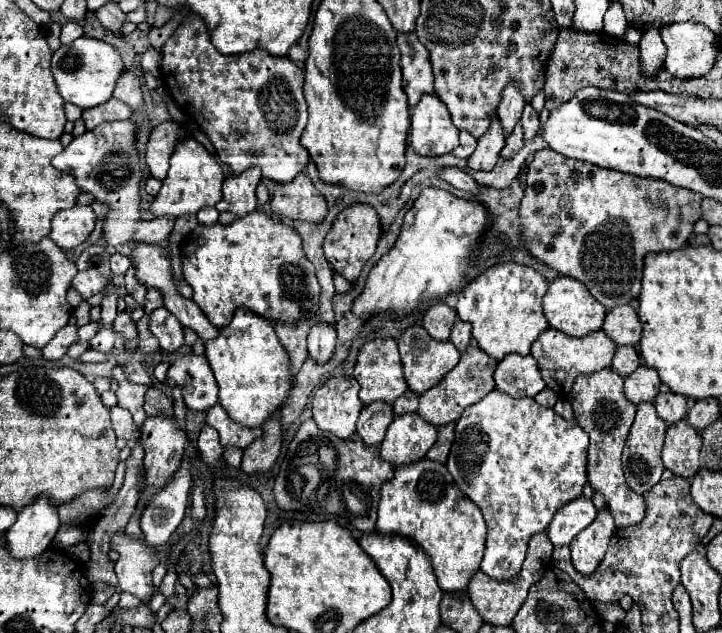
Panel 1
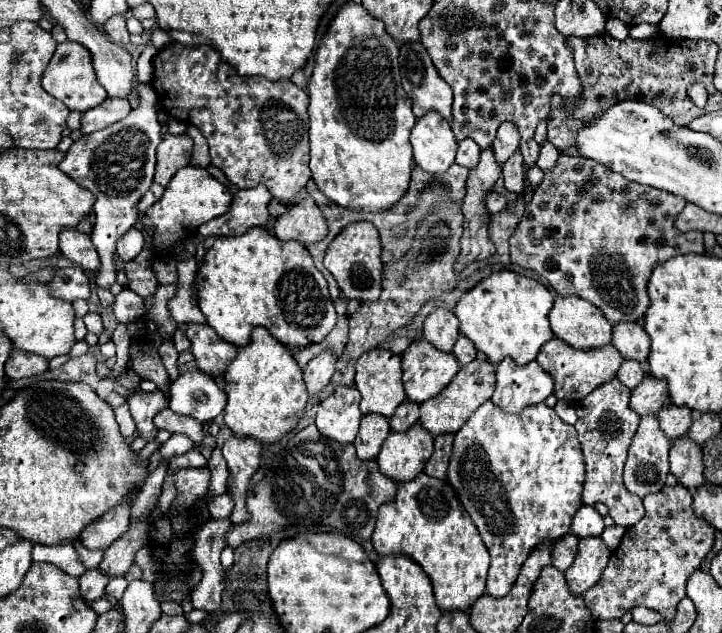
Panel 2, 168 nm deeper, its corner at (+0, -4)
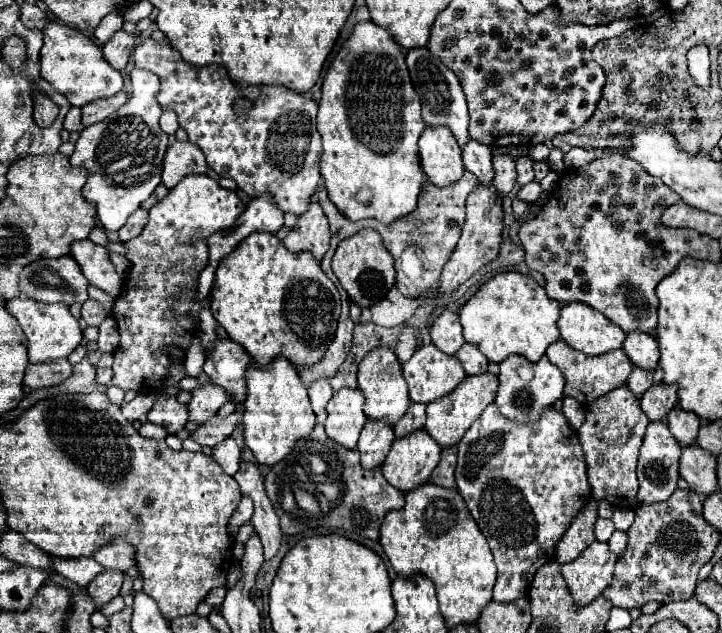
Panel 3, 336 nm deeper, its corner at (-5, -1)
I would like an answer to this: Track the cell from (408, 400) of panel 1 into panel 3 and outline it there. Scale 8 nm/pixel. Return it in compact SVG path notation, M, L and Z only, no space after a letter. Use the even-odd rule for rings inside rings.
M410 404L406 414L394 424L396 438L404 438L416 430L422 430L426 422L426 404Z

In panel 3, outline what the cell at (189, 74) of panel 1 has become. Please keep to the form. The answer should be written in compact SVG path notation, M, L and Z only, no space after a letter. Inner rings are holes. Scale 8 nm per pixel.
M148 38L136 46L134 66L146 68L160 78L156 100L162 110L178 114L180 128L186 130L188 142L204 152L208 166L216 174L236 180L238 188L252 198L272 194L272 200L282 212L300 216L308 210L320 180L322 156L322 142L316 130L318 104L312 98L278 86L238 88L222 66L210 64L194 68L184 62L168 40L154 42ZM238 98L248 98L252 102L248 114L234 112L234 102Z

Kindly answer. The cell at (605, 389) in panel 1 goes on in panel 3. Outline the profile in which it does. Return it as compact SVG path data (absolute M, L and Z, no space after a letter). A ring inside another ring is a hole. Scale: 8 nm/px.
M626 386L608 392L588 406L586 420L578 428L578 440L584 450L588 482L596 500L608 500L616 508L636 508L636 464L648 422L650 420L640 410L636 396Z

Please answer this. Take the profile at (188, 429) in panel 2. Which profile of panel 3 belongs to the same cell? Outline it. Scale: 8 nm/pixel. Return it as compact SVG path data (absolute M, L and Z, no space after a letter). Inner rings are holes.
M234 412L230 414L228 418L212 418L208 422L204 422L198 430L194 430L194 440L200 444L200 446L210 446L214 448L216 444L220 444L224 438L232 436L234 428L240 424L240 412Z

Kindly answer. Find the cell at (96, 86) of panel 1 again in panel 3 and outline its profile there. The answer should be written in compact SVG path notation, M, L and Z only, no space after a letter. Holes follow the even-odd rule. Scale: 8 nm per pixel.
M56 20L48 22L44 26L44 46L40 54L40 74L46 82L52 84L52 88L68 98L72 106L84 106L98 98L114 96L122 90L124 80L118 70L114 70L110 64L106 64L102 56L102 48L96 46L90 38L80 34L78 30L58 24Z

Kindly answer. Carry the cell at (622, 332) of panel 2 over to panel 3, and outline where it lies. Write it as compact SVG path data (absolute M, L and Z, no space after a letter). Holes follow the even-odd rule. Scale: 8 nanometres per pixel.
M632 332L626 336L622 350L628 354L634 366L644 368L644 370L656 370L660 350L654 336L644 334L644 332Z

